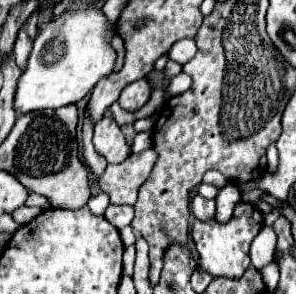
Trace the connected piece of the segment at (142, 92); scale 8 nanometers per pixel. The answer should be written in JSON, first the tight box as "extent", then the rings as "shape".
{"extent":[120,80,150,112],"shape":[[[136,80],[132,84],[128,84],[122,94],[120,94],[120,106],[128,112],[136,112],[138,108],[142,108],[150,98],[150,84],[146,80]]]}

